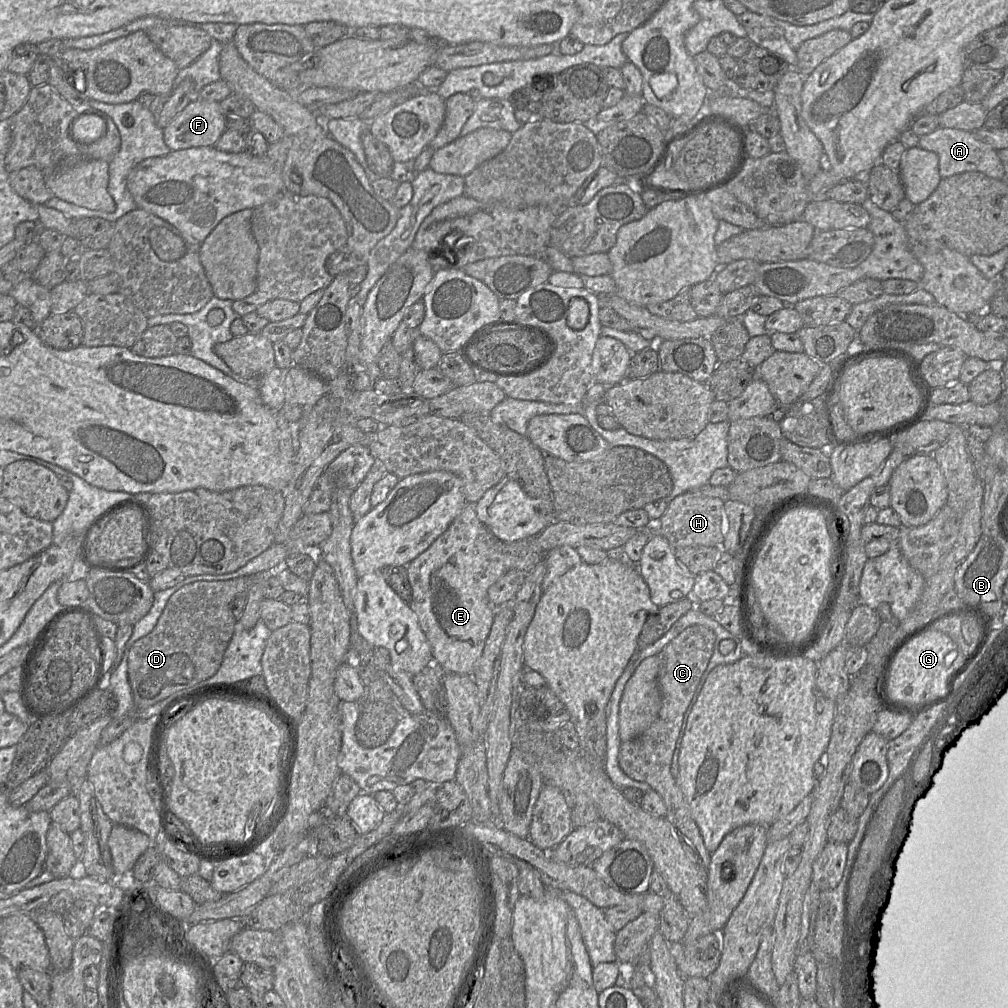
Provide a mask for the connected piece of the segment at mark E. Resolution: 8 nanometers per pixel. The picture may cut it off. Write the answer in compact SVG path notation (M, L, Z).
M467 504L448 529L407 565L412 587L409 606L417 615L420 628L431 646L433 663L441 673L473 674L496 615L489 601L488 589L509 571L504 562L504 545L479 520L474 504Z

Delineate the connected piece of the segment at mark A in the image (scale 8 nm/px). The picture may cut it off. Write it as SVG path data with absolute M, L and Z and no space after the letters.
M938 127L934 132L920 136L918 147L932 151L938 155L939 173L942 178L976 171L1003 181L1005 171L998 151L989 144L979 140L974 132Z

